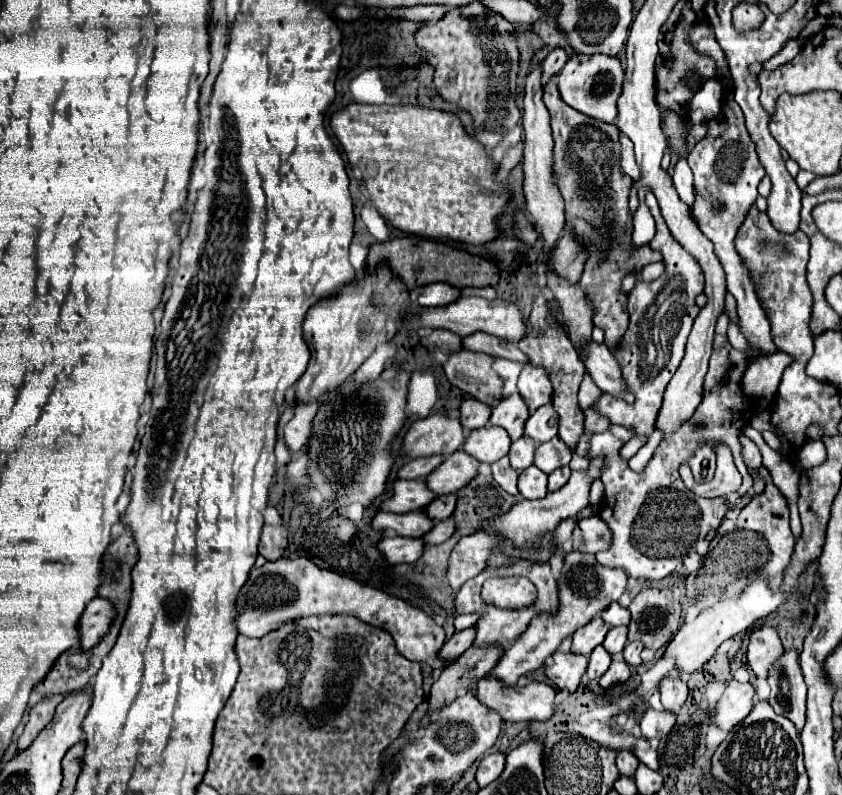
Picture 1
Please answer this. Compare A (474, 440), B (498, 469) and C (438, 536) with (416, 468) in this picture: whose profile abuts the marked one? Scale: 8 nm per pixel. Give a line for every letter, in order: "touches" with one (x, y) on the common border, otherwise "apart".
A: apart
B: apart
C: apart

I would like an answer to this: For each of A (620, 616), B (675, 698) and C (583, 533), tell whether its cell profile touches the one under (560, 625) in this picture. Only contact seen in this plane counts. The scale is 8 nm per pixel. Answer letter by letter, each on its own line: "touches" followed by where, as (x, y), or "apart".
A: touches (607, 605)
B: apart
C: touches (584, 552)

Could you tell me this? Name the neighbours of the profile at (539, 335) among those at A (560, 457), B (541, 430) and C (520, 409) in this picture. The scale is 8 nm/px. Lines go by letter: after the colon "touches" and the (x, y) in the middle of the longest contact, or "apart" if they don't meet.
A: touches (566, 446)
B: touches (557, 417)
C: apart

